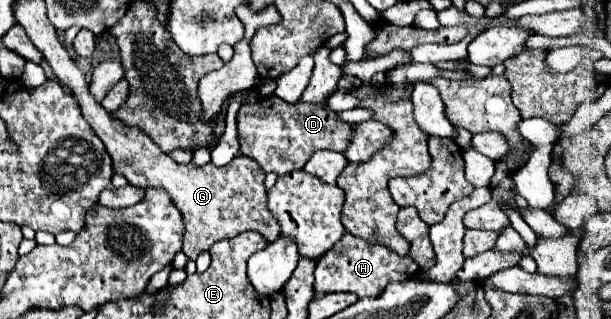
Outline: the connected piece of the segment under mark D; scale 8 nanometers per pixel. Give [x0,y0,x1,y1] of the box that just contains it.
[237,95,355,175]

